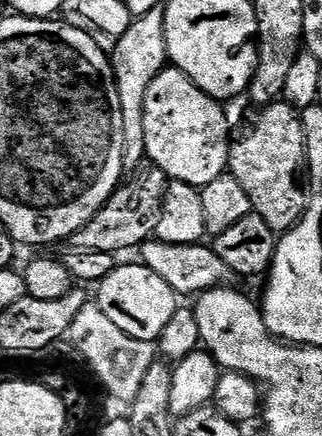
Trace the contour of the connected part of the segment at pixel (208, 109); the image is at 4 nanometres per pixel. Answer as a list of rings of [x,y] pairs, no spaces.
[[[167,66],[144,98],[144,146],[146,160],[160,166],[170,180],[188,182],[202,189],[220,178],[230,163],[232,131],[221,103],[196,87],[179,68]]]

